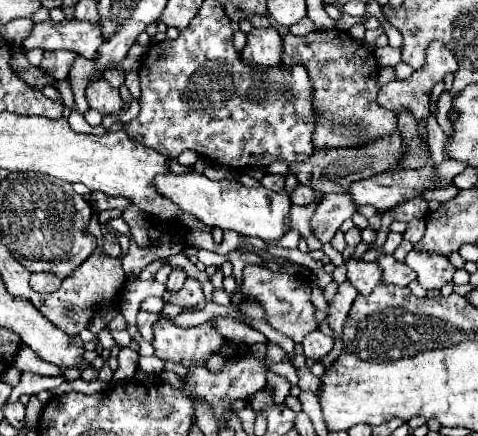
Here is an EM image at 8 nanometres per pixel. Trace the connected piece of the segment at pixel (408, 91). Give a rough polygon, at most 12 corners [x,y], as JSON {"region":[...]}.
{"region":[[434,40],[424,68],[408,80],[392,80],[378,92],[378,104],[418,120],[428,140],[430,92],[458,62]]}

